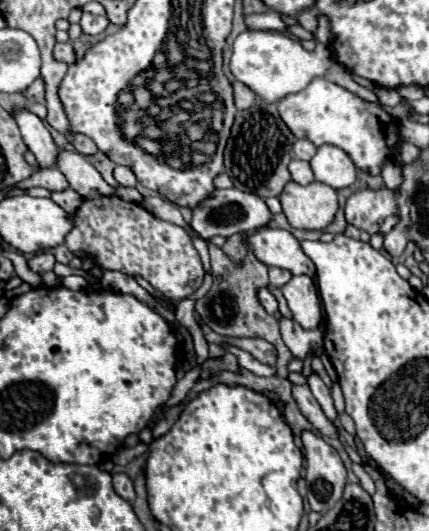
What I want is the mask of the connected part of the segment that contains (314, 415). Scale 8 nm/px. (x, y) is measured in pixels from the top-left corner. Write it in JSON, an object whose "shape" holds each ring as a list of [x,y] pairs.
{"shape":[[[293,386],[293,398],[295,398],[299,410],[303,412],[303,416],[313,424],[313,428],[317,428],[323,436],[339,438],[335,424],[323,414],[323,410],[321,410],[319,402],[315,400],[315,396],[311,394],[309,386]]]}

